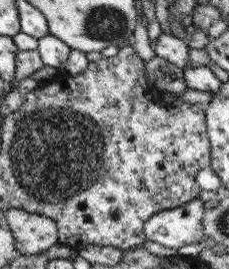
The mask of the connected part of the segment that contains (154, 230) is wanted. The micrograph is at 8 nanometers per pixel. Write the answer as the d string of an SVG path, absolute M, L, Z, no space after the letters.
M196 197L176 208L162 209L149 216L143 227L145 240L157 242L164 248L180 248L204 239L201 220L204 209Z

